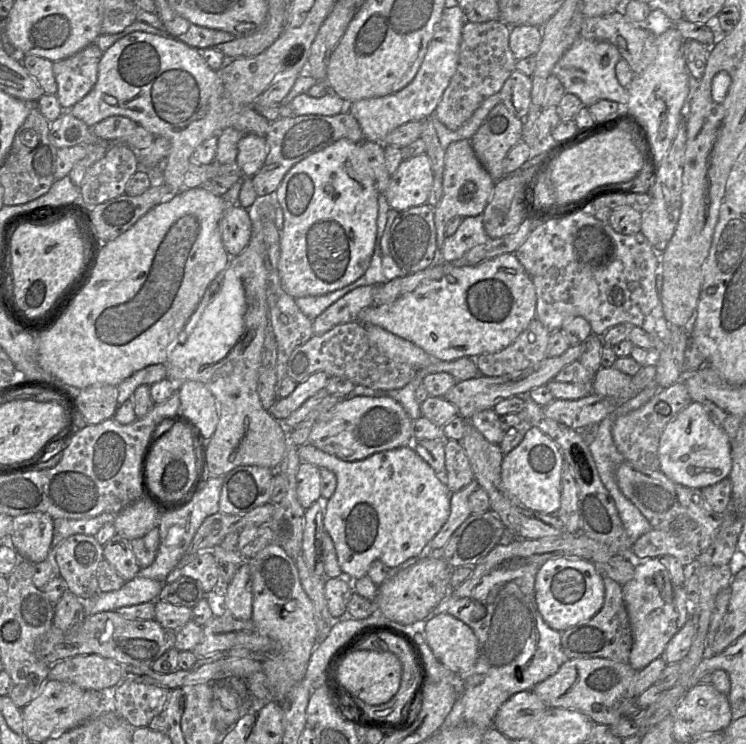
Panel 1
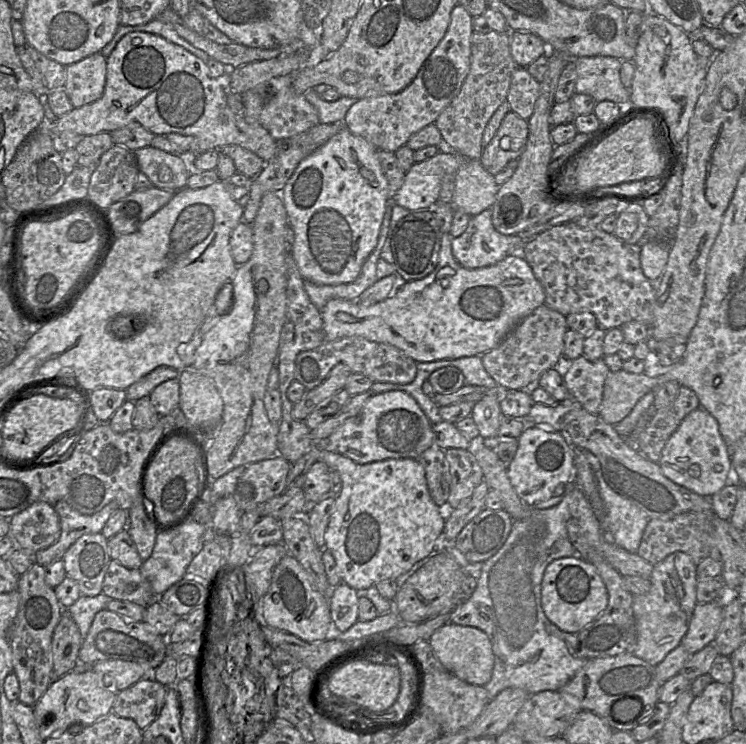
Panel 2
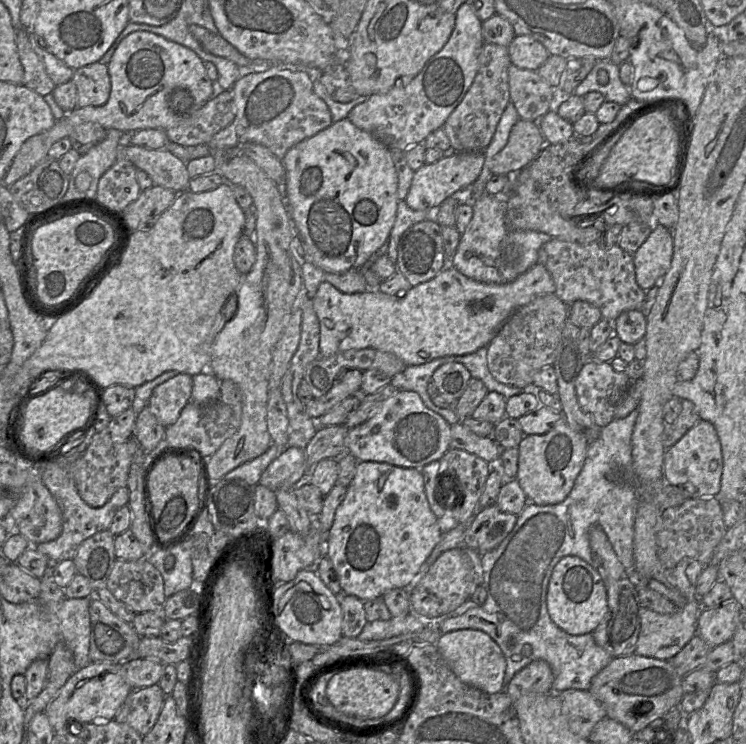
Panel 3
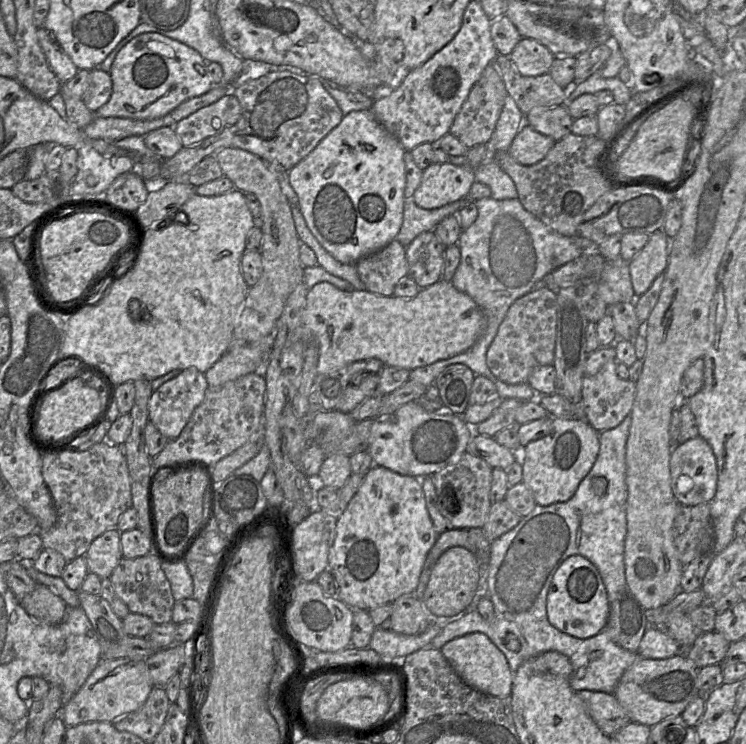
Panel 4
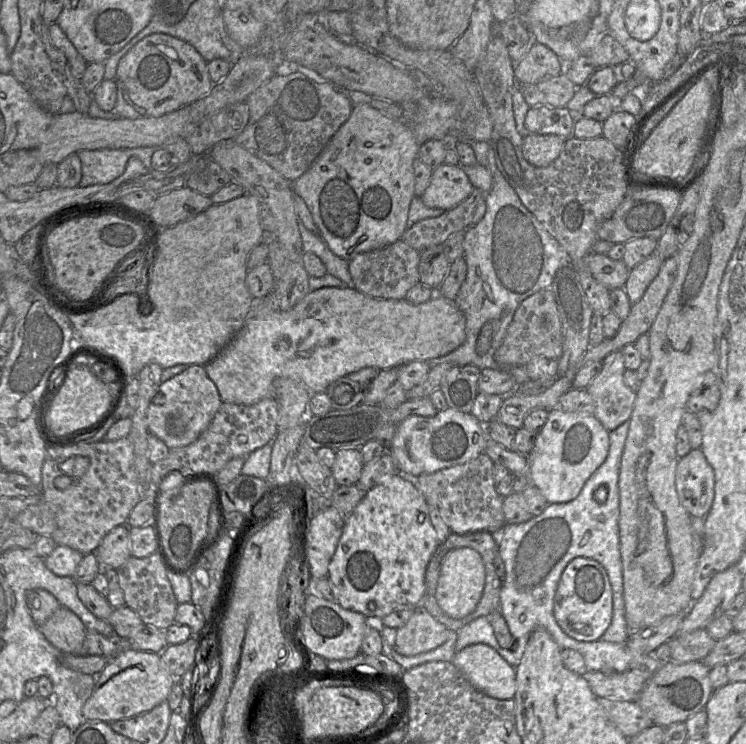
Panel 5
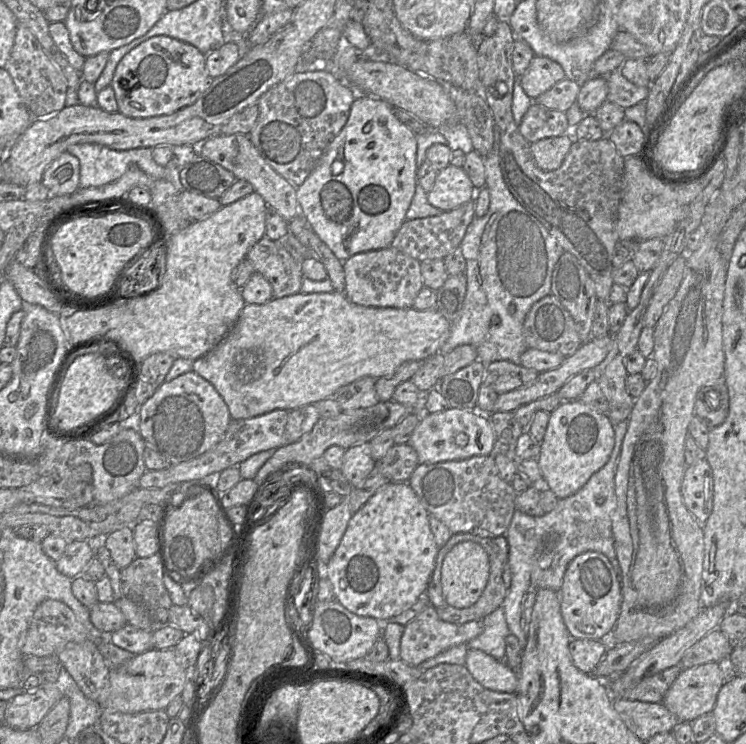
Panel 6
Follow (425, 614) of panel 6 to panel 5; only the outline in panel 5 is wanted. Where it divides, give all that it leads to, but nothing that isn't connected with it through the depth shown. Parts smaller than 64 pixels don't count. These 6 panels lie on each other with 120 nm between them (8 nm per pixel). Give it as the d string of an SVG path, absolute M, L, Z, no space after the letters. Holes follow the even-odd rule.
M418 605L414 607L414 611L408 621L397 629L395 647L394 649L404 656L415 656L425 652L429 652L440 645L442 645L450 636L450 632L456 632L449 630L444 624L437 621L432 615L422 606Z

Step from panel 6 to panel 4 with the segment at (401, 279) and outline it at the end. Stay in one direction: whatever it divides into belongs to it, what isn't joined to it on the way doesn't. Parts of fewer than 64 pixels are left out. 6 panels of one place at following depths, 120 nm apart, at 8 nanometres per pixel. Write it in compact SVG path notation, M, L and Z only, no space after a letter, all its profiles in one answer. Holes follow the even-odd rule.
M394 239L382 249L356 262L357 273L367 291L393 296L397 282L408 275L405 249Z

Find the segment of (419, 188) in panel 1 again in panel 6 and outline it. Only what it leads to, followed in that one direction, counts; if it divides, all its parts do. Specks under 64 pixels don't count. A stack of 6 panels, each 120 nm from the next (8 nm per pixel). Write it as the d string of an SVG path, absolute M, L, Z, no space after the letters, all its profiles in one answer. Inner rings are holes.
M450 164L438 171L434 185L427 193L427 200L443 212L451 211L473 199L476 191L463 168Z

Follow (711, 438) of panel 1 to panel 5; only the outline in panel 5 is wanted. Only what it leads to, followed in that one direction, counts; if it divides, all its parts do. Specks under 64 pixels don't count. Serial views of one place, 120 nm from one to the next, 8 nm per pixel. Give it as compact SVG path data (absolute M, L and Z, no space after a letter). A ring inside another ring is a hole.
M691 449L684 457L679 458L675 471L675 488L680 504L692 518L703 519L709 512L715 495L715 477L711 465L701 449Z

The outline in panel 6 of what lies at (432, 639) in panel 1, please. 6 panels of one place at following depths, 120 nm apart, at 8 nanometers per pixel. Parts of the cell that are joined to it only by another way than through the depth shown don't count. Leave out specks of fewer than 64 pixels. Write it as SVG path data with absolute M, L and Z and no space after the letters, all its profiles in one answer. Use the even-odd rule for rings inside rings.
M469 649L465 667L483 687L505 693L516 693L518 674L503 660L497 660L481 650Z

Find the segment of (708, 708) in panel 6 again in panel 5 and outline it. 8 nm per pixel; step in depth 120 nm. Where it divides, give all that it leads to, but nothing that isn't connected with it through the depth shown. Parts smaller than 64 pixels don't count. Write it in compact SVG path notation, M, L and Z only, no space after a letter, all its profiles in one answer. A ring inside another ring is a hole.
M666 661L653 673L646 682L644 688L639 694L637 703L645 714L651 719L654 725L666 727L674 722L686 722L689 715L696 709L706 706L706 702L713 692L714 688L709 679L710 668L702 661L693 661L686 663L676 663Z

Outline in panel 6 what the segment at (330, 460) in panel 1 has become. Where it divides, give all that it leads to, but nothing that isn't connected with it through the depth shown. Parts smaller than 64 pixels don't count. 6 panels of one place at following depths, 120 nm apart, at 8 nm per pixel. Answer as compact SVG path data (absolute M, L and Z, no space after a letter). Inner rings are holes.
M388 482L351 517L342 540L327 565L338 602L350 612L377 620L390 620L425 594L439 548L431 531L429 512L408 482Z

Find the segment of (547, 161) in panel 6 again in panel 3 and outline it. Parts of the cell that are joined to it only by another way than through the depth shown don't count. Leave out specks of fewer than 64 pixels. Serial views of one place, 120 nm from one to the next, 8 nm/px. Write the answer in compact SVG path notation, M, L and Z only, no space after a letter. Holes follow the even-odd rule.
M519 119L512 127L504 148L491 159L491 173L517 174L540 154L545 144L538 123Z

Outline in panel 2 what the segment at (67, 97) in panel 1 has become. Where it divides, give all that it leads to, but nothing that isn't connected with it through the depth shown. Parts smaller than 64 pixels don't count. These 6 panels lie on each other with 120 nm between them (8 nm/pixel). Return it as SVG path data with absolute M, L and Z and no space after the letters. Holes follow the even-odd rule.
M100 52L65 67L63 90L74 108L98 100L106 82L106 58Z

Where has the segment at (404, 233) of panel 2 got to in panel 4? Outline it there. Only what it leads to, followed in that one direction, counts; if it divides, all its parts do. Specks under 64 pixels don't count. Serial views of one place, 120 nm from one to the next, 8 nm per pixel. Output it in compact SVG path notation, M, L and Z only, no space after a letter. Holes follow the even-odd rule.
M433 231L420 233L406 246L408 275L420 288L442 279L445 247Z

